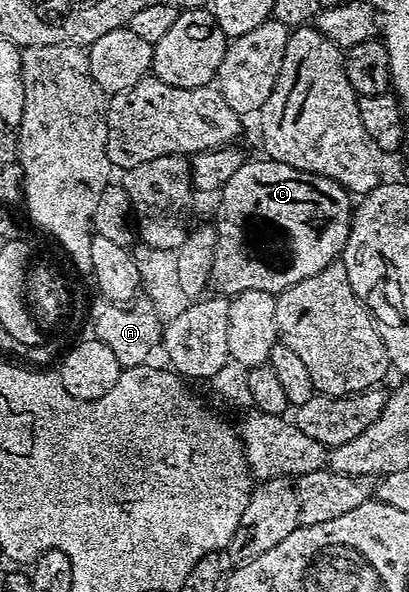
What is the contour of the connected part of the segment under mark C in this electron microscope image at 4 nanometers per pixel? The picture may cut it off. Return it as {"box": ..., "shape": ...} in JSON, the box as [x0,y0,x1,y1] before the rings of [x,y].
{"box":[210,157,352,297],"shape":[[[269,157],[261,158],[251,158],[240,165],[220,192],[222,208],[216,219],[218,244],[210,283],[222,297],[237,296],[244,290],[287,291],[296,285],[296,281],[304,281],[304,277],[312,277],[312,273],[320,273],[320,269],[335,262],[348,241],[352,218],[351,192],[323,175],[313,175]]]}

